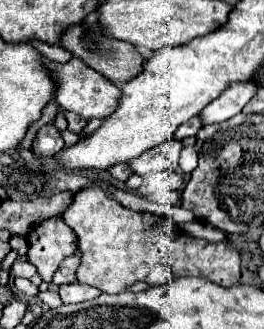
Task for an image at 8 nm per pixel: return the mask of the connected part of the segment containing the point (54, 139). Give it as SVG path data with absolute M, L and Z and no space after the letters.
M46 124L46 126L36 134L34 144L32 144L32 152L34 152L38 158L54 156L54 154L58 154L62 148L64 148L64 140L62 140L60 130L58 130L54 124Z

